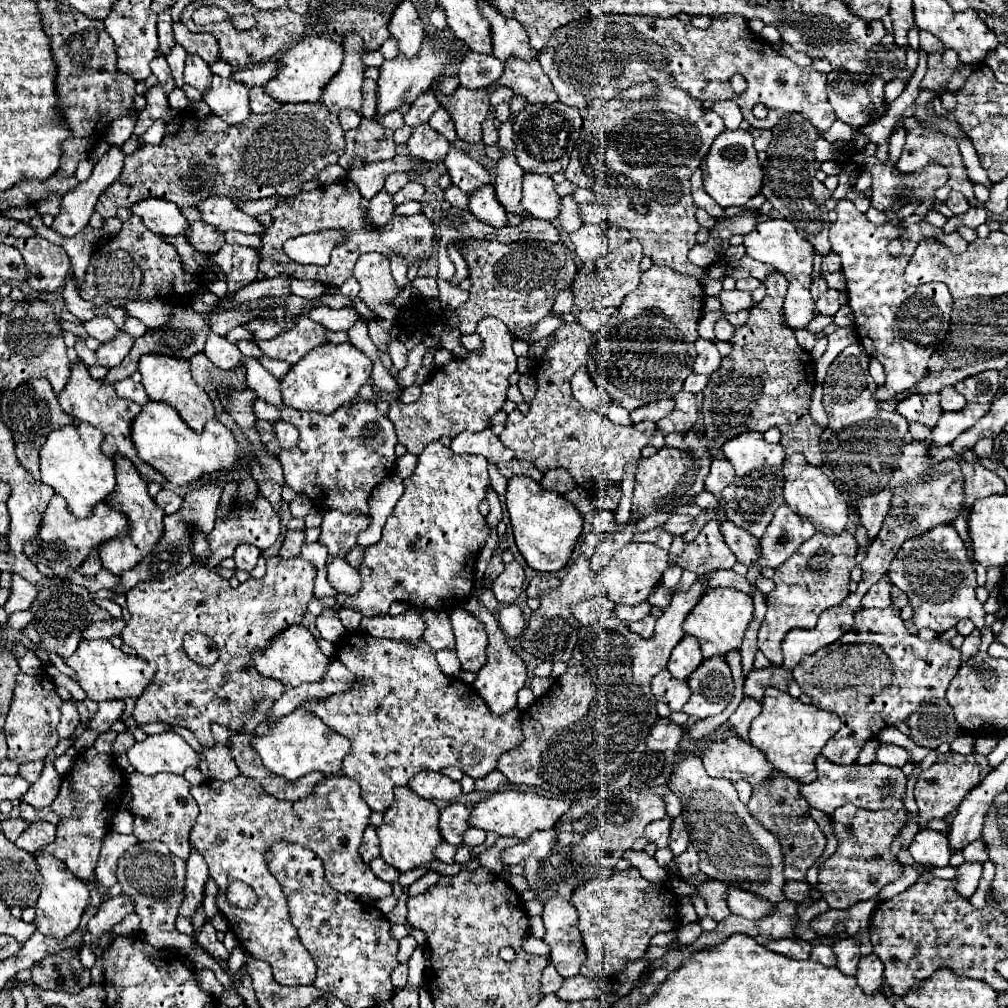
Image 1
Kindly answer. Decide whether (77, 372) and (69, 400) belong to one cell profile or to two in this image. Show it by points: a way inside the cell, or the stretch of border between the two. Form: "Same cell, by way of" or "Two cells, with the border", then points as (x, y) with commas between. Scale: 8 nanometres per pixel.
Same cell, by way of (76, 387)

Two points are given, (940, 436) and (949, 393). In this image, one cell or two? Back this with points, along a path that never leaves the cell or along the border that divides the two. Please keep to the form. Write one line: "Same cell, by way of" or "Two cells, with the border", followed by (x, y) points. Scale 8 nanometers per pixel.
Two cells, with the border (943, 412), (962, 411), (962, 409), (965, 409), (967, 402)

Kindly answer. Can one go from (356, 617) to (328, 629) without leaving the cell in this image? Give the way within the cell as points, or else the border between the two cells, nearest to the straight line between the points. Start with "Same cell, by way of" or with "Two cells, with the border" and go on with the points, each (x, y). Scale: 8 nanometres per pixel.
Two cells, with the border (339, 607), (339, 619), (342, 621), (342, 624), (344, 625), (347, 631)

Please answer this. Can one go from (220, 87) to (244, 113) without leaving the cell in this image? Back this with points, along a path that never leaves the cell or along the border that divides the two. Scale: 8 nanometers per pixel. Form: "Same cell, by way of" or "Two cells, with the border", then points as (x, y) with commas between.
Same cell, by way of (234, 100)

